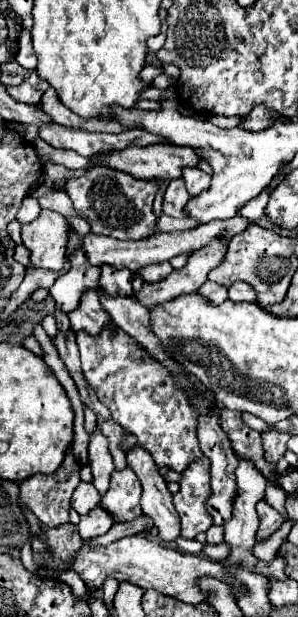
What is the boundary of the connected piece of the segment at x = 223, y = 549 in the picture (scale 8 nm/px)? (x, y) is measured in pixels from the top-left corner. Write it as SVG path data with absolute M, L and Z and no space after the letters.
M205 544L203 546L203 554L209 558L209 560L215 560L215 562L219 562L219 560L223 560L227 554L229 554L229 546L227 544Z

